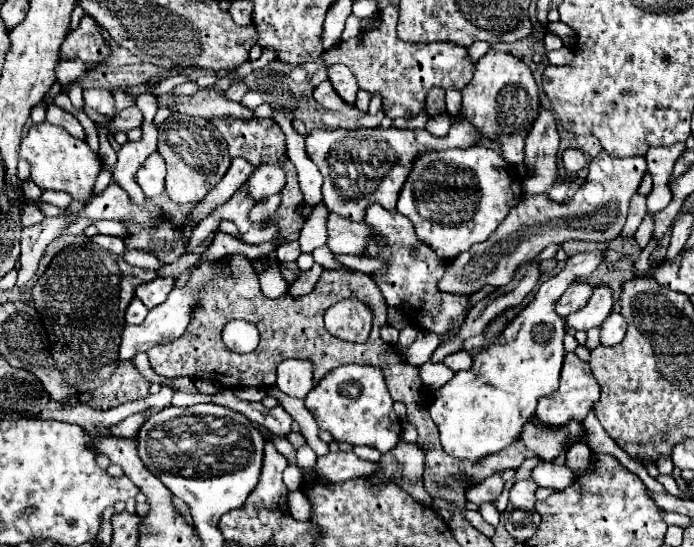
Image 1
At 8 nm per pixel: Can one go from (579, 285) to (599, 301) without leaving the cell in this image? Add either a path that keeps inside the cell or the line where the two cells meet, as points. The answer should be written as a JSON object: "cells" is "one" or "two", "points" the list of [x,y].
{"cells":"two","points":[[565,319],[568,317],[568,314],[577,312],[588,303],[593,287]]}

